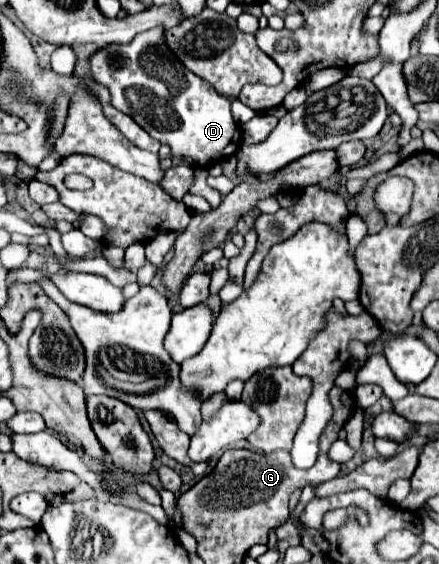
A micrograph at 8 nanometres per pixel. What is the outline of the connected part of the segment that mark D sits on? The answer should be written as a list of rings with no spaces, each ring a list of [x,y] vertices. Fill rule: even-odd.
[[[152,28],[150,32],[140,32],[130,44],[112,44],[112,48],[102,48],[90,56],[90,72],[94,80],[102,82],[112,96],[112,106],[124,114],[130,114],[152,138],[168,144],[174,158],[186,160],[192,168],[206,168],[212,162],[218,162],[224,156],[230,156],[240,146],[242,134],[240,126],[234,122],[230,112],[230,100],[214,92],[206,80],[186,70],[186,66],[174,60],[174,54],[166,48],[164,28]]]

